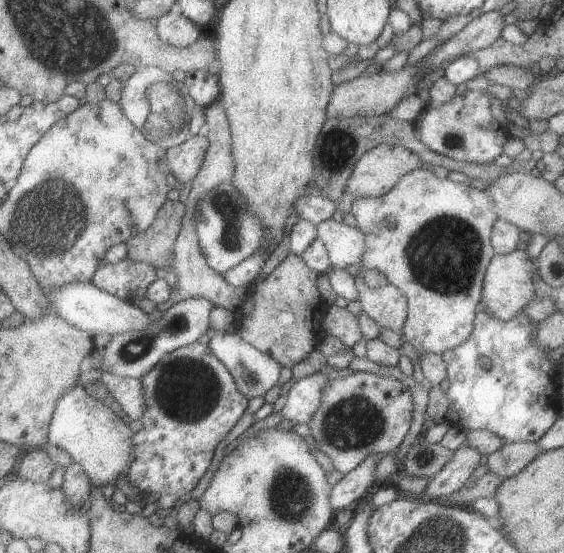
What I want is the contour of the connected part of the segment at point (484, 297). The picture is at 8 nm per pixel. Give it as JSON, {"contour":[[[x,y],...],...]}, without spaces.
{"contour":[[[515,249],[504,255],[493,255],[485,270],[481,291],[481,310],[489,312],[493,318],[509,320],[523,312],[523,308],[536,296],[535,287],[539,278],[533,277],[535,264],[525,250]]]}

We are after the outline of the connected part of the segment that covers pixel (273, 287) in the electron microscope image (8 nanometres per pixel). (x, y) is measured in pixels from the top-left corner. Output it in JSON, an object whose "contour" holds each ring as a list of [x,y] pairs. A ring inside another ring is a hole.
{"contour":[[[288,254],[265,279],[253,282],[245,288],[245,300],[232,314],[235,334],[239,335],[239,338],[247,344],[254,346],[259,352],[269,354],[281,367],[291,369],[301,360],[311,357],[316,344],[322,337],[322,318],[327,307],[324,299],[317,292],[318,276],[316,272],[307,268],[300,255]]]}

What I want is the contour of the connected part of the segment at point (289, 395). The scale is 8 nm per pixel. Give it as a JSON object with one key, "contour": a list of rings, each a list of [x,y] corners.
{"contour":[[[314,372],[307,377],[292,379],[285,389],[285,403],[279,410],[281,418],[291,422],[307,424],[321,402],[323,386],[329,378],[320,372]]]}

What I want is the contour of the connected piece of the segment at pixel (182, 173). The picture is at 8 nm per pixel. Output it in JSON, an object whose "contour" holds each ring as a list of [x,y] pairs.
{"contour":[[[187,135],[182,143],[165,151],[170,173],[178,184],[191,184],[203,162],[207,144],[207,139],[202,136]]]}

